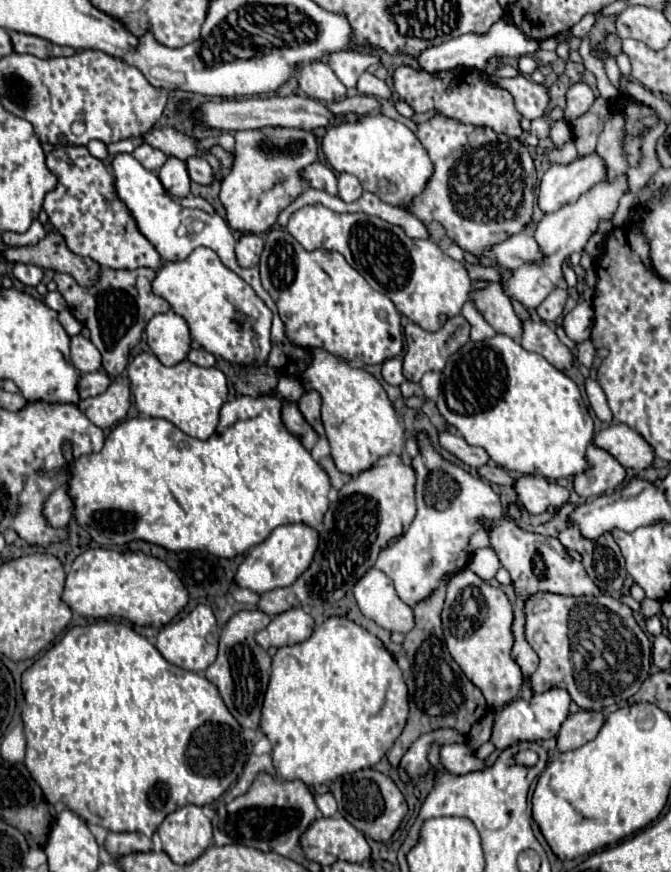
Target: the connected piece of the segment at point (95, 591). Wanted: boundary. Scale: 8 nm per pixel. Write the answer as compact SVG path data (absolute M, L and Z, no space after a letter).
M90 548L80 554L68 572L64 602L86 618L124 618L136 626L166 626L188 604L188 590L166 562L144 552Z

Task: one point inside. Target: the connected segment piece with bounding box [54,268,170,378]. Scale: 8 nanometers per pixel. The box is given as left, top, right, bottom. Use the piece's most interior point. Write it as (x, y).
(116, 308)

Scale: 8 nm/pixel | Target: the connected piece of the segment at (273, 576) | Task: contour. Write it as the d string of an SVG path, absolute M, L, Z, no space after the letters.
M308 524L278 526L262 544L254 546L248 552L246 560L240 564L236 572L236 584L240 588L248 588L258 594L282 586L292 586L298 580L298 576L302 576L310 568L316 548L318 548L318 532Z

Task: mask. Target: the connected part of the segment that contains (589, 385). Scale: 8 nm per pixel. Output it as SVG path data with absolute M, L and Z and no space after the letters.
M586 378L586 394L588 394L588 400L590 400L590 406L592 406L594 414L602 422L610 424L612 422L612 410L608 408L608 400L604 396L604 390L600 388L600 384L596 380L588 380Z

